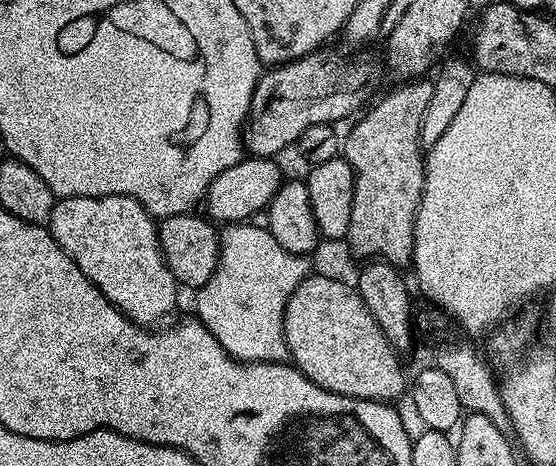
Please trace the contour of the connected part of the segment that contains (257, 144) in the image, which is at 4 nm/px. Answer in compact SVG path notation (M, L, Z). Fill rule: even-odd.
M327 50L310 51L305 57L272 66L260 74L247 122L243 124L243 145L252 156L279 157L290 143L298 144L309 125L335 125L338 119L350 120L368 102L370 65L359 55Z

